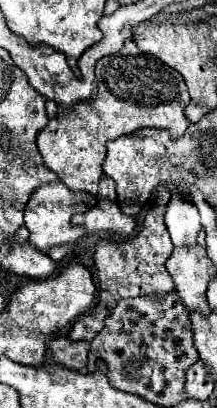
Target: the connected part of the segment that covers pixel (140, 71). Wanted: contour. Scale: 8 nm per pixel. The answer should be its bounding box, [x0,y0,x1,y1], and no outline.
[37,39,189,195]

